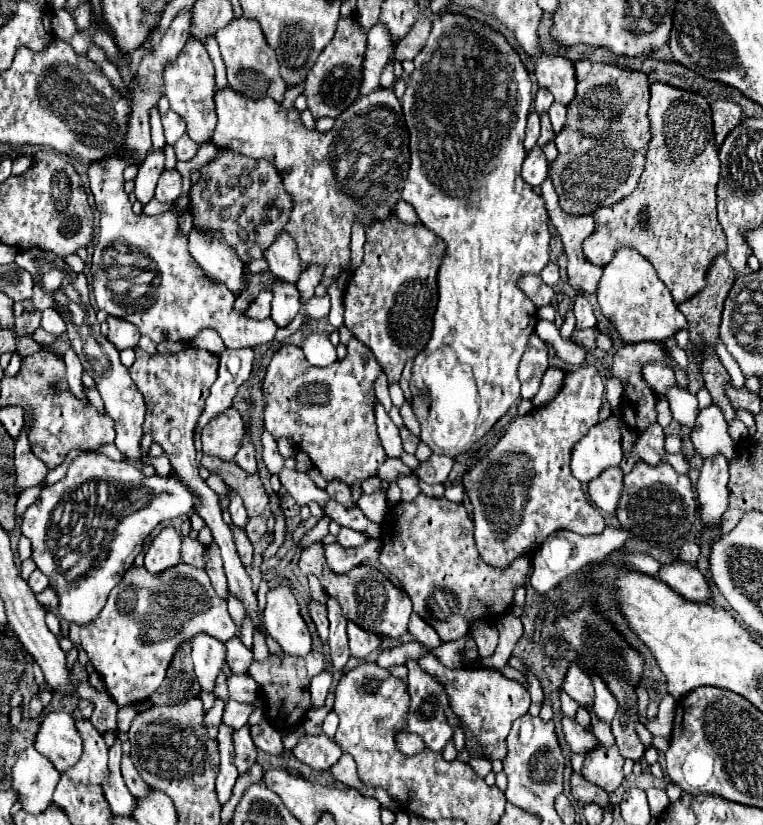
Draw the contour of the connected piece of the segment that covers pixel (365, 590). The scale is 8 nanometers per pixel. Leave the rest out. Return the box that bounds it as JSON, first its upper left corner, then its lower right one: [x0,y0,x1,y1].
[300,543,412,639]

